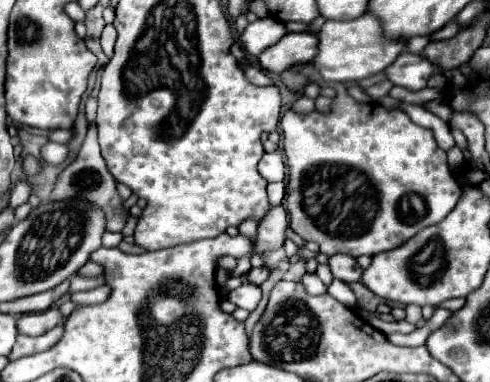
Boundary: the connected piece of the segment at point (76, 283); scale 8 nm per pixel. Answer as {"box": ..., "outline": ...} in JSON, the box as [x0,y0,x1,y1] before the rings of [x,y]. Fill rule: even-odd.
{"box":[69,276,103,294],"outline":[[[71,276],[71,288],[69,288],[69,294],[81,292],[81,290],[91,290],[91,288],[97,288],[99,284],[103,284],[103,276],[99,276],[99,278],[81,278],[81,276]]]}

